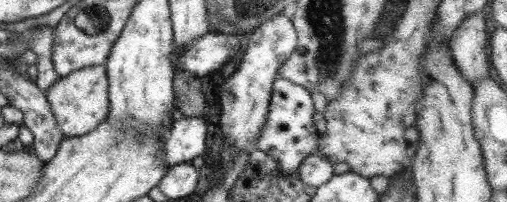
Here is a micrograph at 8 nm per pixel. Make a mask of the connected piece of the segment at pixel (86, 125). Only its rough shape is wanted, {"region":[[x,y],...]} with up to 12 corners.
{"region":[[104,65],[59,78],[45,92],[64,138],[109,113]]}

